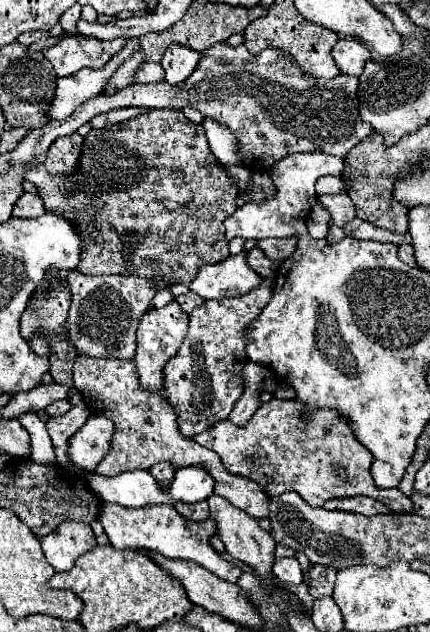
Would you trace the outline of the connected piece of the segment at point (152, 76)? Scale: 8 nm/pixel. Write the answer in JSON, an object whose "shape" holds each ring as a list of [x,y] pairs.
{"shape":[[[146,63],[136,73],[136,83],[156,83],[164,79],[164,69],[160,63]]]}

